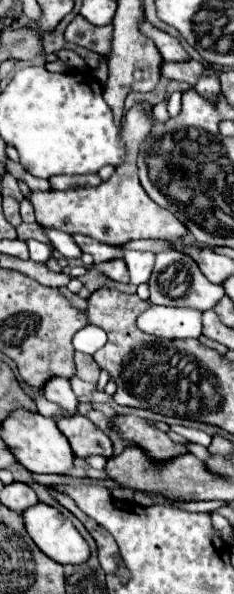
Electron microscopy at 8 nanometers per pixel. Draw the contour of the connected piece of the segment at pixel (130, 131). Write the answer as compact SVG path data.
M140 104L132 106L126 112L126 120L122 124L122 138L128 150L124 164L116 168L110 180L102 182L96 188L72 188L64 192L56 192L56 190L32 192L30 202L34 204L38 224L68 234L80 232L110 246L126 244L130 240L140 240L140 238L178 240L182 236L188 236L184 224L180 224L180 220L176 220L172 212L166 212L156 202L152 202L144 192L144 188L140 186L136 158L140 152L140 144L148 138L148 132L152 132L152 118L144 112L144 106Z

